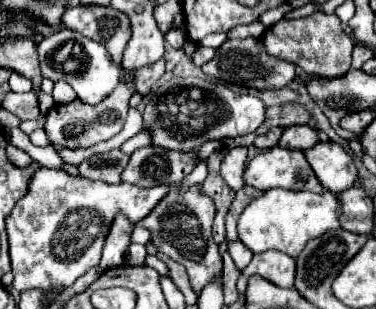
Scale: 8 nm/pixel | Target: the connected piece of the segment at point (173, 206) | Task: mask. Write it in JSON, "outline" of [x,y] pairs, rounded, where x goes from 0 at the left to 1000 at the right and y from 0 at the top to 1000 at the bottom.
{"outline":[[[468,602],[452,608],[441,647],[410,673],[372,731],[404,751],[404,790],[420,816],[495,861],[505,893],[505,919],[516,939],[537,939],[548,919],[590,900],[590,828],[580,816],[580,790],[564,770],[564,712],[569,712],[569,654],[553,634],[527,621],[527,602],[479,628]]]}

